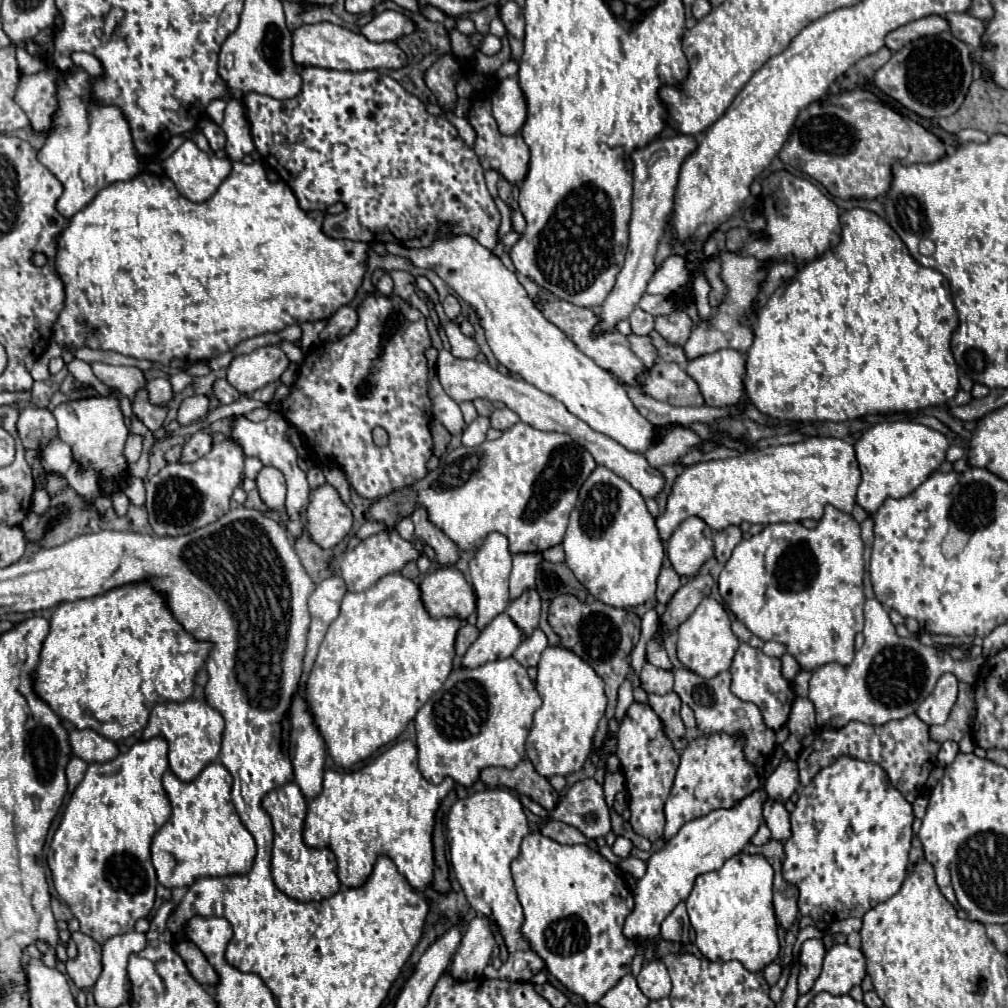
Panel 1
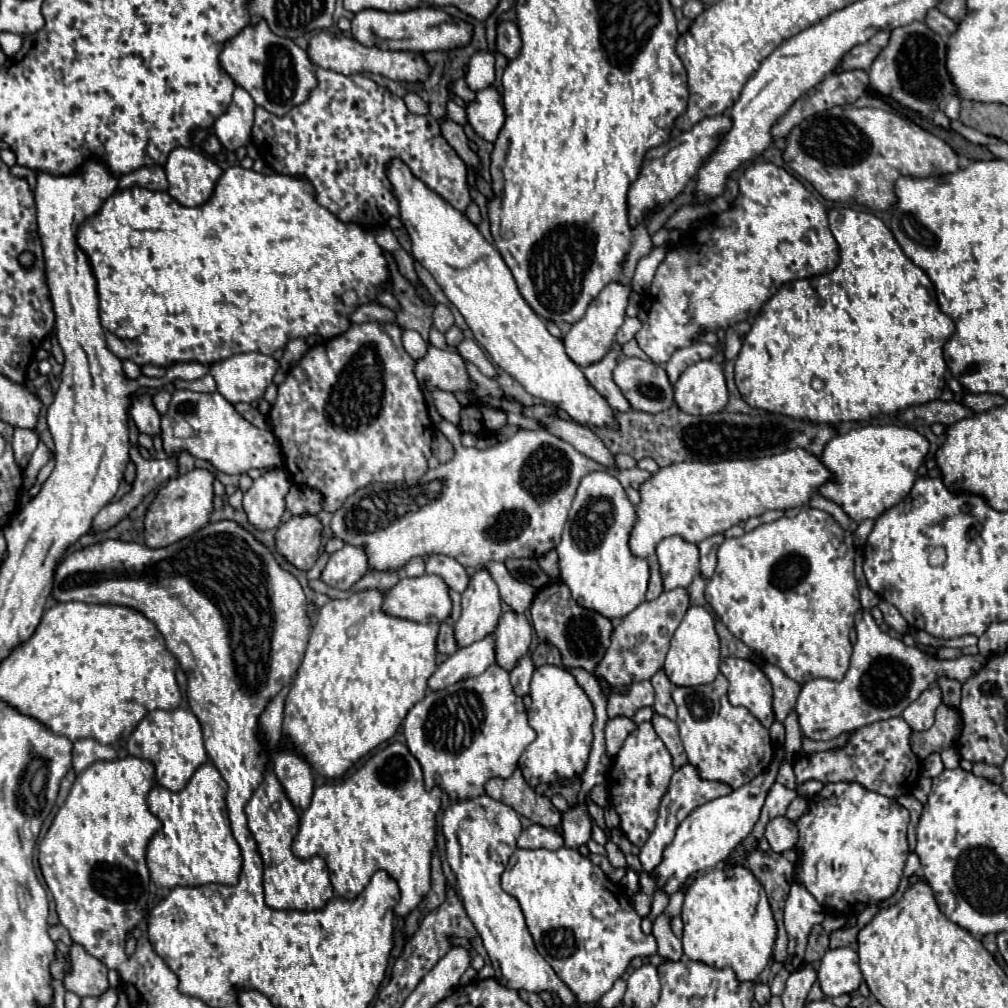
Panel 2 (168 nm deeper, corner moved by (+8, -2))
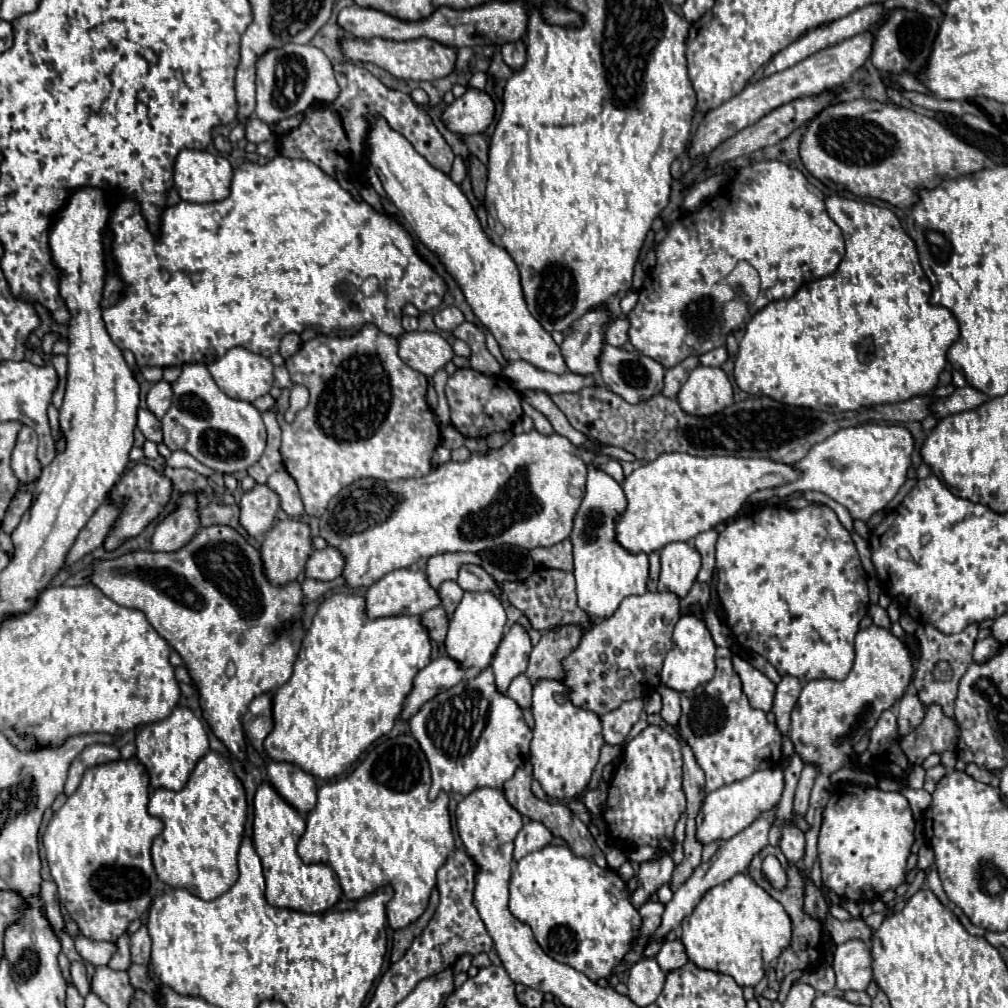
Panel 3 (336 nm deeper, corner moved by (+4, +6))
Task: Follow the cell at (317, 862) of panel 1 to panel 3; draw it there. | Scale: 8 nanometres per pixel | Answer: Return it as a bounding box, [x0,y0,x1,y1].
[253,783,341,913]

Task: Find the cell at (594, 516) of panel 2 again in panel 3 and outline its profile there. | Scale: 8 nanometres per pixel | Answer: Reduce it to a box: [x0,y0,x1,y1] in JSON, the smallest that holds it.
[571,467,649,619]

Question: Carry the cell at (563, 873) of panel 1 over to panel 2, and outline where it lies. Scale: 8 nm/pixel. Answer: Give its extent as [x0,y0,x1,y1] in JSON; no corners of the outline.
[501,849,657,1003]

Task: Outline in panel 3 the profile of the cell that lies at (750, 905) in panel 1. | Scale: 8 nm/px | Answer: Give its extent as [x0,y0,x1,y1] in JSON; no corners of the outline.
[681,873,793,987]

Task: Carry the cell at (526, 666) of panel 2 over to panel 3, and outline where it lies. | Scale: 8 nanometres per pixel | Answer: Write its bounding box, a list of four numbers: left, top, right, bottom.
[505,675,533,709]

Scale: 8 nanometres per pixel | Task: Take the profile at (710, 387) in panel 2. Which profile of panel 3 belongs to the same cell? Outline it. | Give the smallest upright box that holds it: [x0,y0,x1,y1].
[679,365,733,415]

